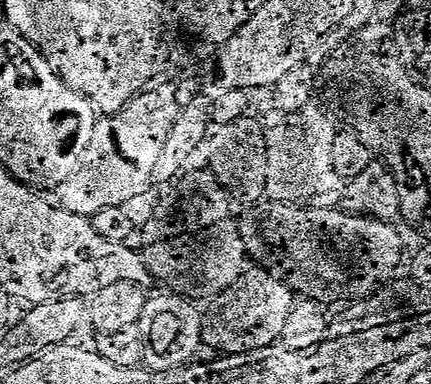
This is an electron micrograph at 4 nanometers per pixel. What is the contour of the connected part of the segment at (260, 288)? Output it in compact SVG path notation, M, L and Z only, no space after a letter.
M257 265L251 266L242 272L242 276L236 280L223 295L216 295L209 300L205 308L202 321L202 342L207 348L214 351L222 351L223 356L227 355L247 355L250 351L264 349L275 346L281 340L284 333L284 325L288 325L288 313L292 313L296 302L295 292L290 290L290 286L282 283L271 272Z

